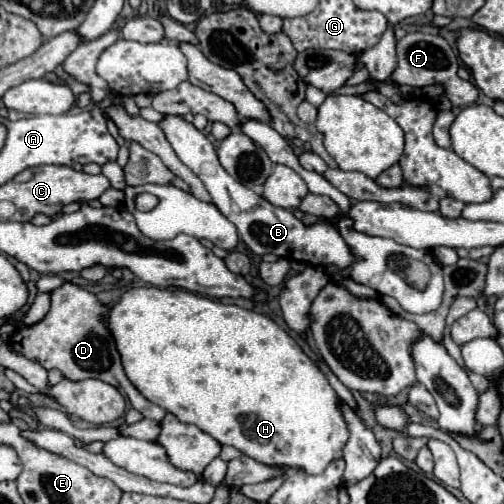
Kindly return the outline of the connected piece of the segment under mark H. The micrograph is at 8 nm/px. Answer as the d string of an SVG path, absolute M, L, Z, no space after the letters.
M133 287L133 289L125 291L115 305L111 305L107 323L109 323L109 331L113 331L113 339L117 343L117 351L121 355L121 363L125 367L125 375L129 377L129 381L151 403L157 403L159 407L173 413L177 419L181 419L183 423L197 425L201 431L205 431L207 435L217 439L221 445L233 445L233 447L241 449L245 455L249 455L265 465L283 465L287 469L297 467L307 473L321 473L321 471L325 471L325 467L331 461L341 459L343 447L349 439L349 431L347 431L343 413L339 409L337 393L329 385L327 377L317 369L317 365L301 351L301 347L267 315L261 315L261 313L255 313L255 311L249 311L249 309L243 309L237 305L225 305L225 303L213 301L209 297L191 293L191 291L181 291L181 289L169 291L169 289L159 289L159 287Z

